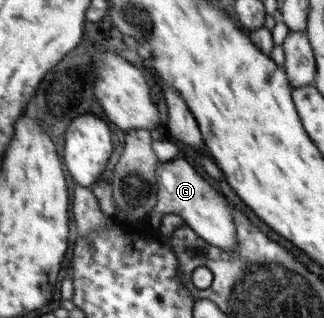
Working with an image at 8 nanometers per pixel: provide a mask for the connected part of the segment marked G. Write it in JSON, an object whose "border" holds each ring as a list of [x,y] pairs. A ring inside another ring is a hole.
{"border":[[[172,160],[159,163],[155,169],[158,194],[156,205],[147,218],[148,228],[158,228],[165,214],[178,214],[185,224],[189,225],[204,241],[219,250],[229,250],[231,254],[237,250],[236,226],[231,204],[225,199],[217,185],[210,184],[199,175],[196,167],[189,165],[185,160]]]}

